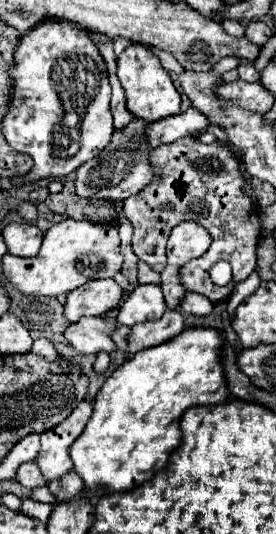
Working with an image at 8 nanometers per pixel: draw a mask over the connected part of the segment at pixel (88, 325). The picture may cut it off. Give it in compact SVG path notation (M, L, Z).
M86 316L64 330L64 342L70 344L78 354L96 354L100 350L112 352L116 350L116 346L110 338L110 332L116 326L118 322L106 322L102 318Z

